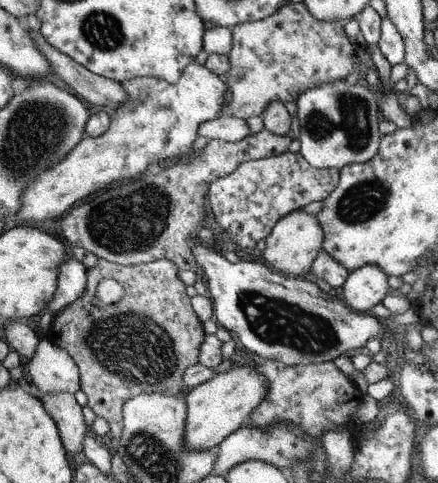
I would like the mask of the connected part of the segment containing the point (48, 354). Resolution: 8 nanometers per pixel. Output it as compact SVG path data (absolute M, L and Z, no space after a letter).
M47 337L40 338L34 356L28 363L28 374L41 394L80 390L79 370L74 358Z

